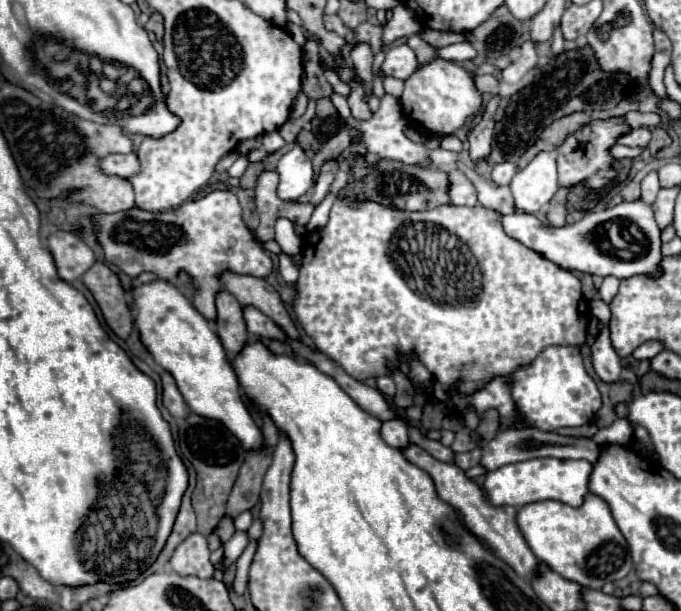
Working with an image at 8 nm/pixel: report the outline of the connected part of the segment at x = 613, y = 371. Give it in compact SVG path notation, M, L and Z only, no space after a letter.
M603 328L603 332L597 336L595 344L591 346L591 358L593 358L593 368L597 372L597 376L607 382L619 382L619 374L621 374L621 362L619 356L615 354L611 340L609 340L609 328Z

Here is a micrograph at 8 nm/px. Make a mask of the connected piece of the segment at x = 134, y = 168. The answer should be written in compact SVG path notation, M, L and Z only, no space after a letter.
M133 152L131 154L111 154L101 162L101 166L103 166L103 172L115 174L121 178L131 178L133 174L141 170L139 158Z

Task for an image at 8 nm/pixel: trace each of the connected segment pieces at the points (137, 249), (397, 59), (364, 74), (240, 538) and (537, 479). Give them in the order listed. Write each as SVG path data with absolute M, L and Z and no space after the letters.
M229 190L209 192L169 212L153 214L131 208L115 214L95 214L93 218L97 224L97 242L105 252L107 264L117 266L133 278L149 270L155 272L157 278L171 280L179 270L187 270L195 286L193 306L207 320L215 320L217 316L215 294L221 290L217 276L223 270L265 278L273 266L269 254L245 226L241 204Z
M407 44L397 46L397 48L389 48L385 62L381 66L385 76L393 76L399 80L407 80L417 68L419 68L417 54Z
M357 42L351 48L351 62L355 66L357 76L361 78L363 90L365 90L365 102L371 98L371 90L373 90L373 78L379 74L383 76L383 72L375 72L373 70L373 50L367 42Z
M241 530L235 532L233 538L225 544L225 566L231 566L239 558L239 554L247 548L247 544L249 544L249 534Z
M533 458L527 462L515 462L487 472L485 492L493 506L525 506L527 502L559 500L569 506L581 506L587 494L587 482L591 464L587 460L559 460L559 458Z

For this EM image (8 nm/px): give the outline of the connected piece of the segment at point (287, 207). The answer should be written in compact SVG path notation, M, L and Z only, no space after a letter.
M263 172L257 180L255 188L255 204L261 216L261 224L257 228L257 240L265 243L274 239L274 226L279 218L295 218L297 224L305 226L311 218L313 204L311 202L297 202L297 200L281 200L277 196L279 176L275 172Z

